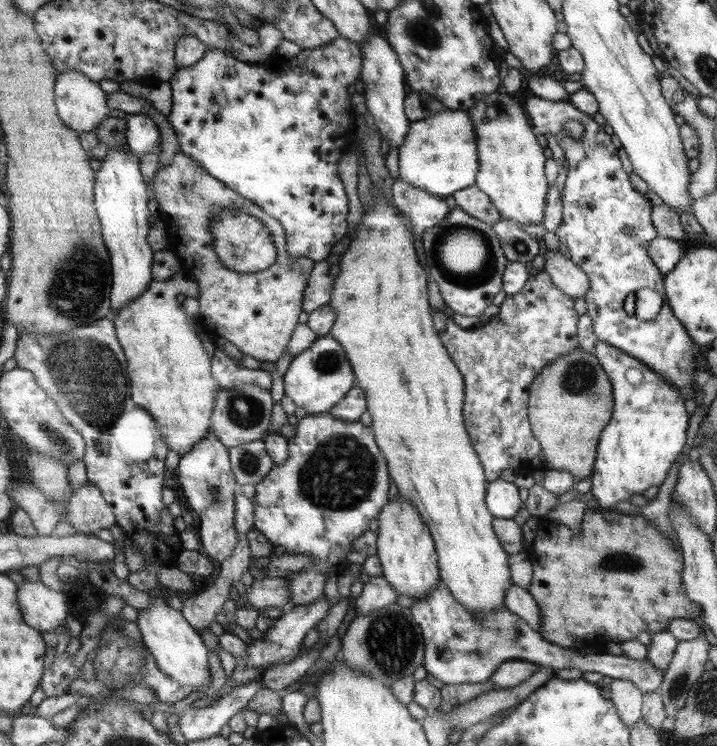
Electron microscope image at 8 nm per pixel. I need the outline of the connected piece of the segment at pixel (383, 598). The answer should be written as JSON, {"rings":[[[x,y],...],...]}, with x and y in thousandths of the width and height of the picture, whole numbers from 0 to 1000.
{"rings":[[[529,772],[517,773],[508,782],[501,799],[491,803],[494,808],[492,827],[538,815],[538,811],[551,808],[552,802],[554,795],[543,779],[537,779],[534,773]]]}

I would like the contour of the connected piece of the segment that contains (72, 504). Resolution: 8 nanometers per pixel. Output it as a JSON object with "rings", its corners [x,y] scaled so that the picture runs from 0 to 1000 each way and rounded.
{"rings":[[[119,643],[119,651],[100,660],[95,673],[95,693],[89,698],[107,713],[132,717],[135,710],[160,702],[156,684],[149,678],[141,660],[134,657],[132,649],[127,649],[124,643]]]}

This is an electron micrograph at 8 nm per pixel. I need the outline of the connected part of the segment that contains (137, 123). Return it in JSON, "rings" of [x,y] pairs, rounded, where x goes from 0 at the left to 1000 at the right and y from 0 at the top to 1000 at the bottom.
{"rings":[[[202,150],[179,154],[174,166],[174,190],[185,208],[198,209],[222,196],[222,174]]]}

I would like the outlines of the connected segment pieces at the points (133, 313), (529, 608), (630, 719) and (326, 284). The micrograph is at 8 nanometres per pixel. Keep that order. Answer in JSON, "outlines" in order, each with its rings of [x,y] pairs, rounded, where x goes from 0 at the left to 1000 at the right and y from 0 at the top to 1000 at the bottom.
{"outlines":[[[[211,377],[195,397],[149,425],[160,437],[162,456],[177,480],[183,535],[212,556],[227,591],[248,611],[291,582],[297,540],[307,520],[291,501],[291,477],[275,453],[272,434],[266,442],[264,426],[247,405],[247,394],[264,391],[269,391],[269,399],[276,397],[272,377]]],[[[715,783],[704,790],[704,807],[702,814],[718,822],[727,831],[731,831],[743,846],[755,850],[755,820],[749,807],[732,790],[724,788]]],[[[854,910],[847,918],[849,938],[859,946],[868,966],[883,973],[894,960],[895,928],[877,912]]],[[[453,347],[438,350],[430,385],[424,390],[424,418],[431,421],[437,416],[455,410],[462,398],[463,383],[464,373],[459,370]]]]}

